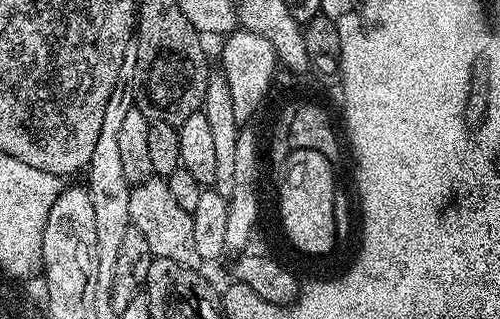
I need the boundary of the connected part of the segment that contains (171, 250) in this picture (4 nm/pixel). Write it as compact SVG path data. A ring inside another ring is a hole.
M151 177L135 182L130 189L128 213L133 230L144 233L150 252L157 258L176 261L180 265L195 269L203 266L204 261L200 253L196 253L196 236L192 234L192 214L180 209L180 204L172 197L172 189L168 189L165 178Z

